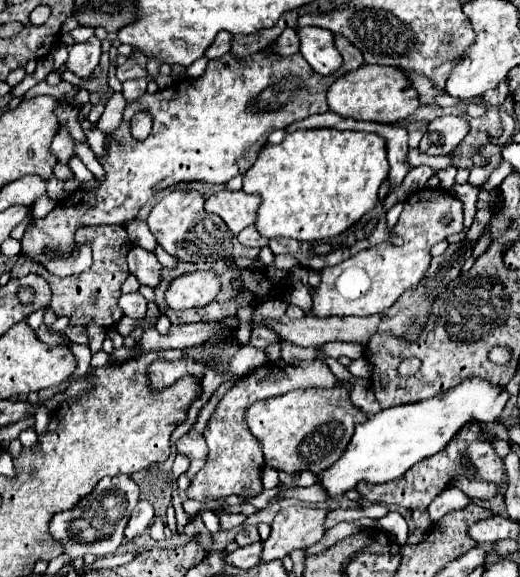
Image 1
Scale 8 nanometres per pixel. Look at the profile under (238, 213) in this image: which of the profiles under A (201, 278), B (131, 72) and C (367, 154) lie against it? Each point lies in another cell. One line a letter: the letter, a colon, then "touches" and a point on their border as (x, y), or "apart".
A: apart
B: apart
C: touches (259, 203)

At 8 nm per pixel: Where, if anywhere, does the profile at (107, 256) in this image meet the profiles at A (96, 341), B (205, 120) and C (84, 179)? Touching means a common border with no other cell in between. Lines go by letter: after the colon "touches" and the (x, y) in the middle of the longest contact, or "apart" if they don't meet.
A: touches (97, 323)
B: touches (51, 272)
C: apart

